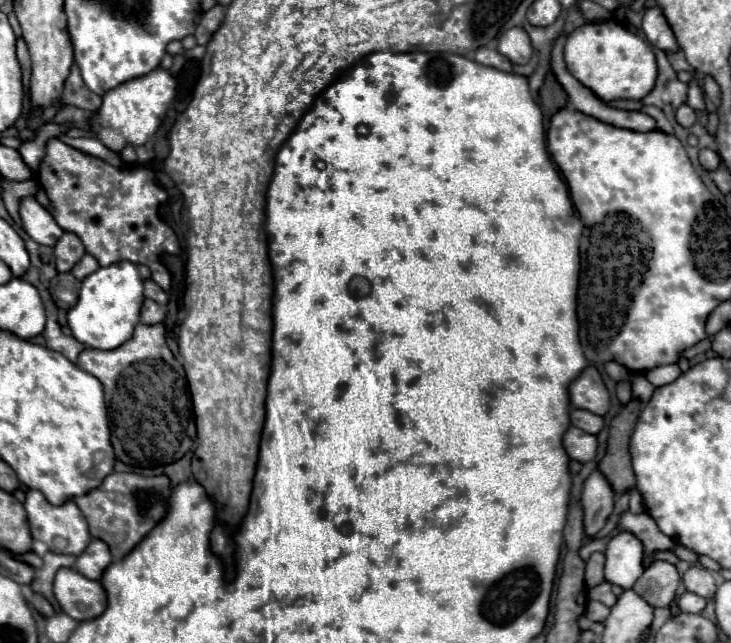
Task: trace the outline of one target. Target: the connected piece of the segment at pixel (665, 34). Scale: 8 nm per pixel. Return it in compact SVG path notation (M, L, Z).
M653 6L653 8L649 8L649 10L645 12L643 32L645 32L647 40L649 40L655 48L659 48L659 50L663 50L663 52L677 52L677 50L679 50L677 40L675 40L673 32L671 32L671 28L669 28L663 12L661 12L657 6Z

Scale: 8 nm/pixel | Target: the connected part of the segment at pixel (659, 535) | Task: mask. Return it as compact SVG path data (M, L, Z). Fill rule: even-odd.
M625 512L625 514L619 518L617 526L633 532L633 534L645 544L645 550L647 550L647 552L673 550L673 548L677 546L675 540L671 540L669 536L665 536L663 532L659 532L659 526L655 524L655 520L653 520L647 512L641 512L641 514Z

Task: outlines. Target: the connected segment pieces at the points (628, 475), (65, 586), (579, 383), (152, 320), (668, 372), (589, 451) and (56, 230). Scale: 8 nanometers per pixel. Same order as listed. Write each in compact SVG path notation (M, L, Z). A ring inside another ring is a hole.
M633 398L625 408L613 418L609 430L609 448L605 458L599 462L599 470L611 482L617 494L627 492L635 486L635 474L629 456L629 438L641 412L641 400Z
M59 568L55 574L53 592L61 610L77 622L101 616L107 606L107 594L101 582L87 580L73 568ZM77 604L83 604L85 610L79 610Z
M587 366L581 372L581 376L571 382L569 394L571 394L573 408L583 408L583 410L589 410L599 416L603 416L611 406L609 392L595 366Z
M145 300L143 302L143 312L141 312L141 322L143 324L159 324L165 318L165 308L155 304L155 300Z
M665 364L659 368L651 368L651 372L645 372L645 378L653 384L653 386L665 386L671 384L673 380L677 380L681 376L681 368L677 364Z
M571 426L563 436L563 446L569 458L579 462L589 462L595 458L595 452L597 452L597 436Z
M33 196L21 198L19 216L21 216L25 232L39 244L53 246L59 240L59 236L63 234L63 230L55 222L55 218Z

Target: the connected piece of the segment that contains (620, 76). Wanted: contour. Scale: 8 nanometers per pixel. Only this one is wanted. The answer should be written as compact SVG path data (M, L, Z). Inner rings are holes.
M617 22L583 24L575 28L565 42L565 64L569 72L591 88L601 100L641 100L657 78L657 62L649 44Z

